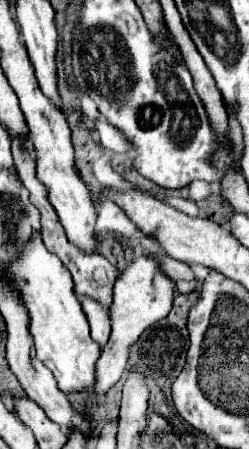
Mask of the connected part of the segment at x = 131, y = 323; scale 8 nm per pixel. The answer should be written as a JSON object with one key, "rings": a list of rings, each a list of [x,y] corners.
{"rings":[[[139,256],[135,258],[117,278],[113,286],[113,302],[109,306],[109,316],[111,316],[111,338],[107,346],[101,350],[101,356],[95,364],[95,384],[93,384],[93,396],[85,402],[85,418],[91,424],[97,424],[93,418],[93,408],[99,404],[99,398],[113,388],[113,384],[121,378],[125,364],[127,364],[127,354],[131,344],[143,334],[145,328],[155,324],[157,320],[163,320],[173,304],[175,296],[175,284],[159,270],[159,264],[151,256]]]}

